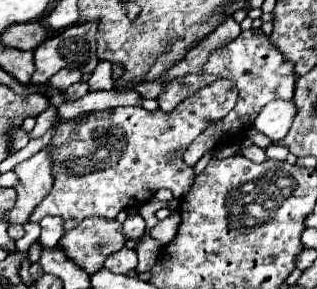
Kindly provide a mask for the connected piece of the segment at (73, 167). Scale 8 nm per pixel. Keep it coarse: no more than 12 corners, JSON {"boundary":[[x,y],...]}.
{"boundary":[[218,79],[172,113],[92,111],[48,145],[40,221],[114,219],[194,183],[182,153],[238,99]]}

